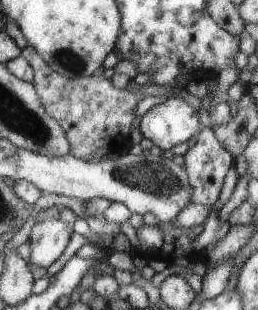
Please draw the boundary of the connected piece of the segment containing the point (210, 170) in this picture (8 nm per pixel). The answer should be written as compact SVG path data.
M212 127L201 129L197 142L183 156L184 170L192 188L192 204L212 208L235 158L218 142Z

